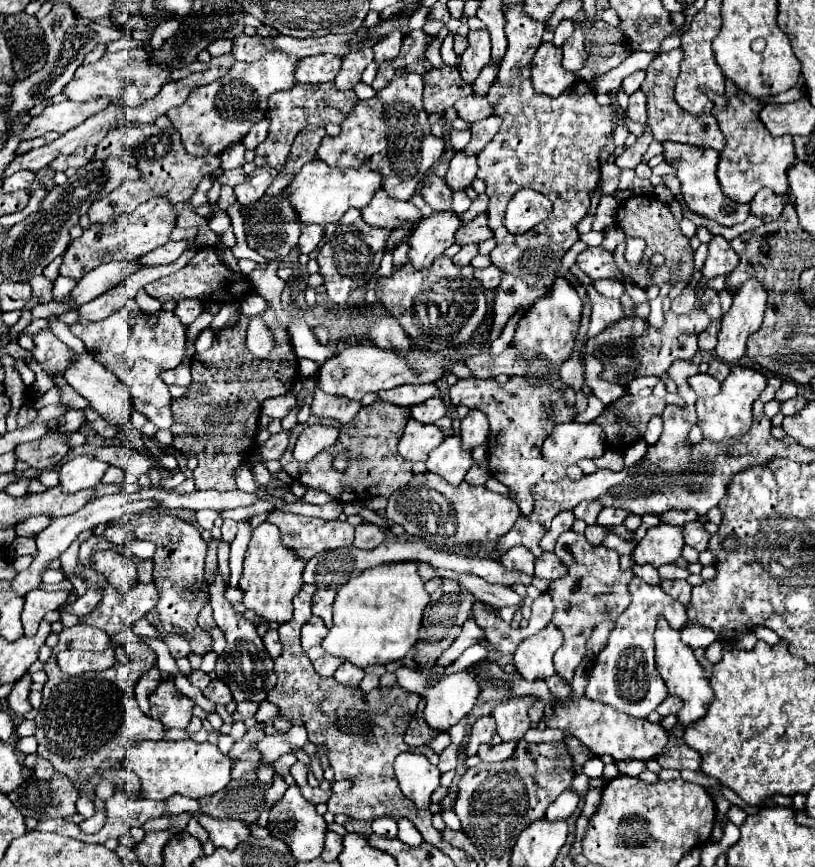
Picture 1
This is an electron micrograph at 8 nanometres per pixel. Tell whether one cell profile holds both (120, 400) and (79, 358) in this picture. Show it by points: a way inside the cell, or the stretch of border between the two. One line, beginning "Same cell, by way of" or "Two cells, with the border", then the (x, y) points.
Same cell, by way of (104, 380)

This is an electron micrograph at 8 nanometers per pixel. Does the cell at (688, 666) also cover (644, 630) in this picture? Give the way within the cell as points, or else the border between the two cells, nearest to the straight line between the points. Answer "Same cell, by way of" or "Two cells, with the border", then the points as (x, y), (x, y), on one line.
Two cells, with the border (669, 695), (668, 686), (664, 683), (664, 679), (662, 679), (656, 667), (654, 635), (659, 618), (665, 618), (672, 626), (672, 629), (681, 630)

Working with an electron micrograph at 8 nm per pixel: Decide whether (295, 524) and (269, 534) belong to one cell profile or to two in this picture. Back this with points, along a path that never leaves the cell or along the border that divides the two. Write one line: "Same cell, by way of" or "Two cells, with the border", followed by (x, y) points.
Two cells, with the border (268, 520), (280, 528), (281, 540), (289, 548), (292, 548), (293, 552), (297, 553), (297, 556), (308, 560)

